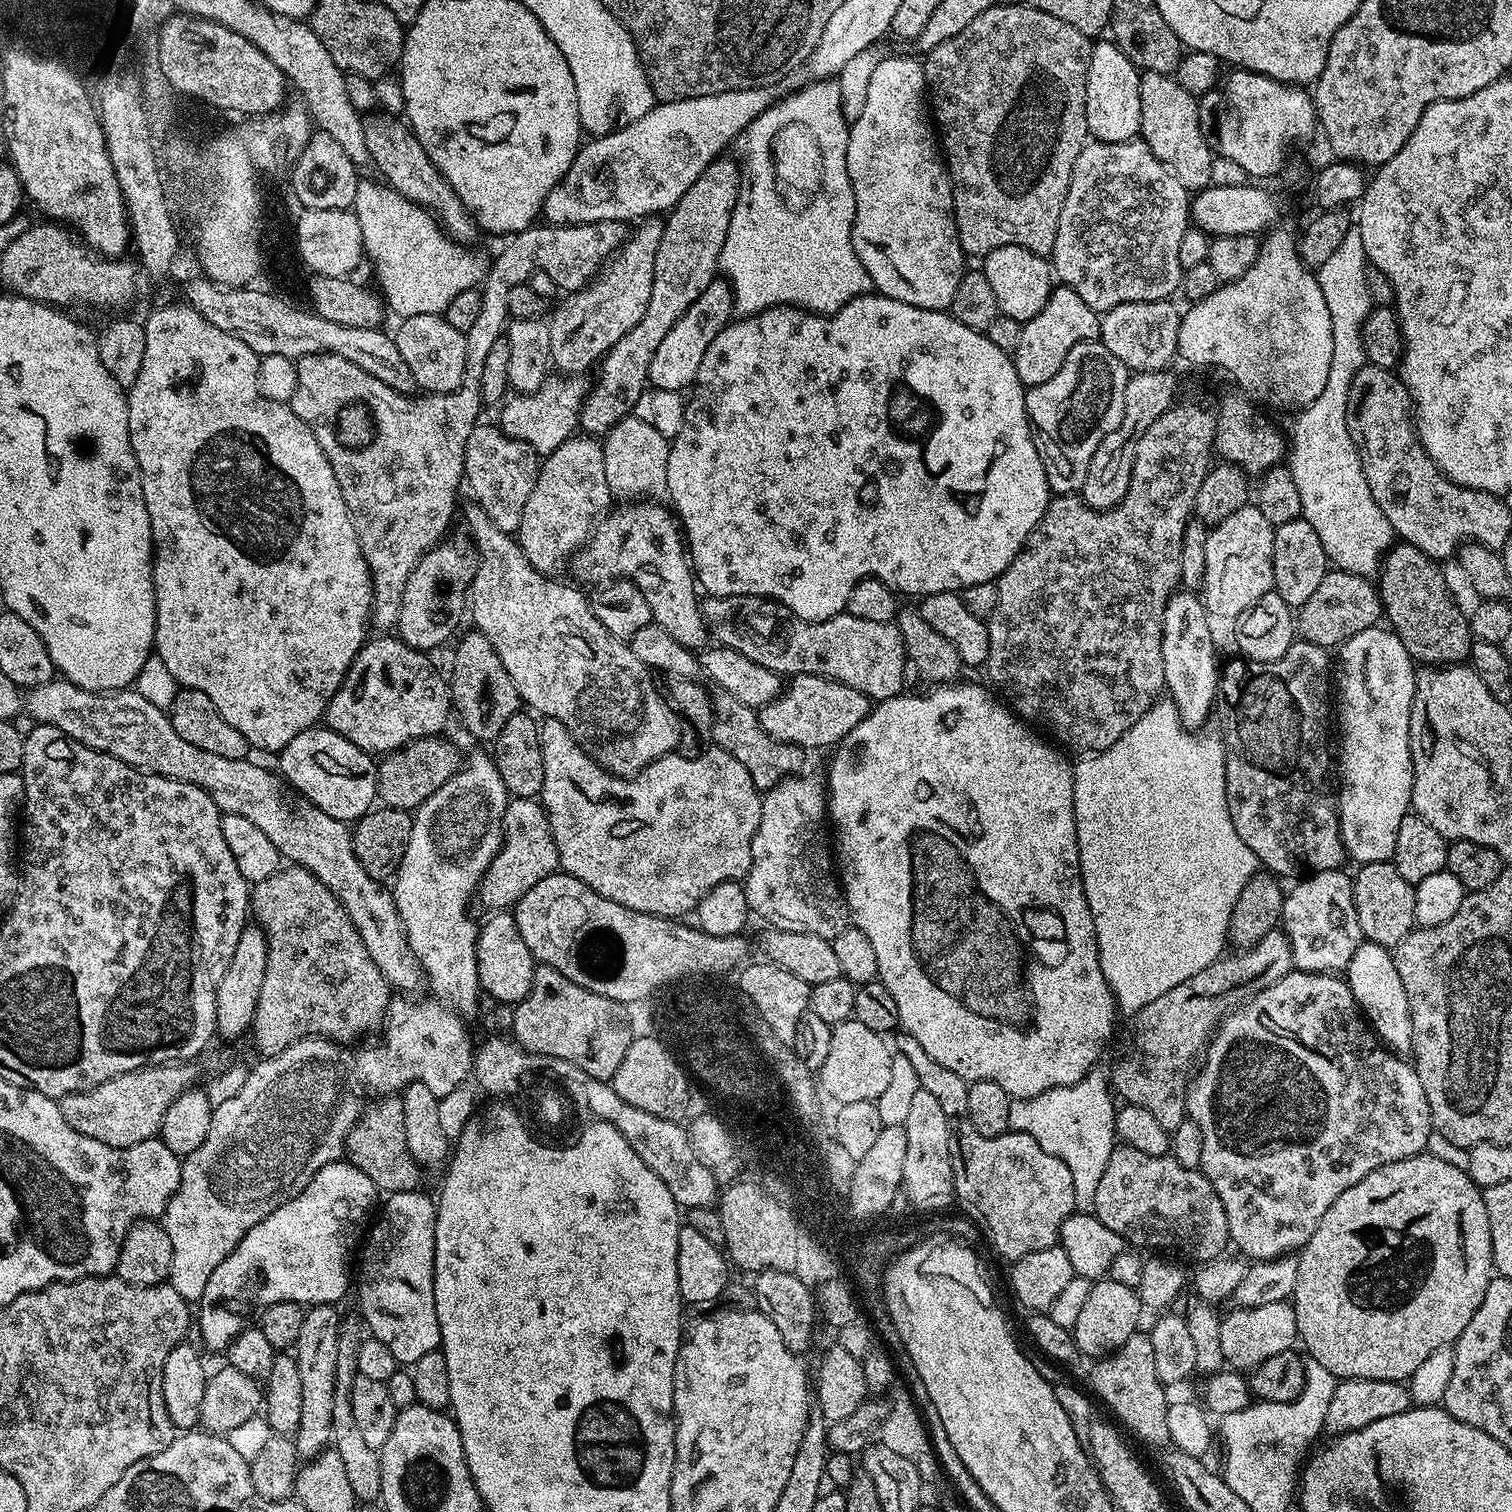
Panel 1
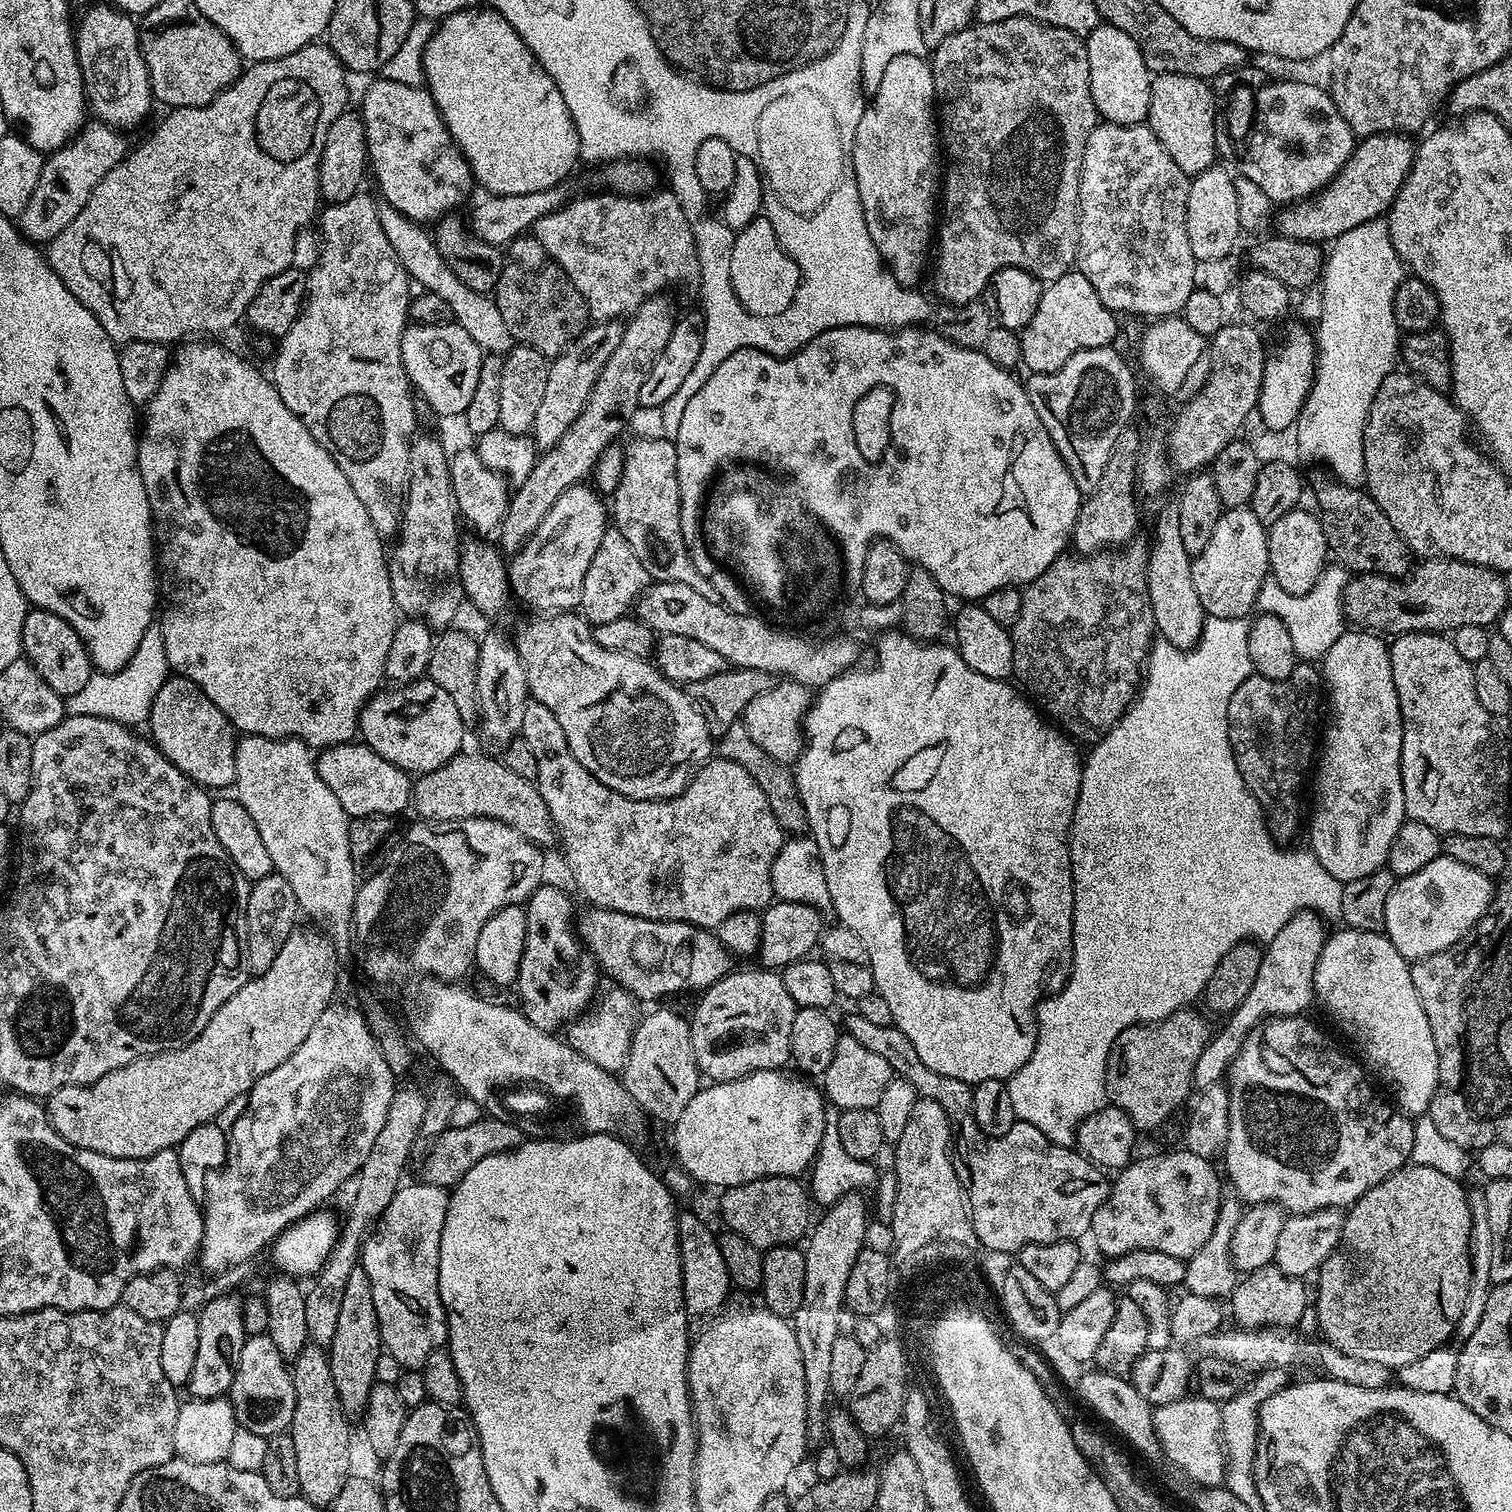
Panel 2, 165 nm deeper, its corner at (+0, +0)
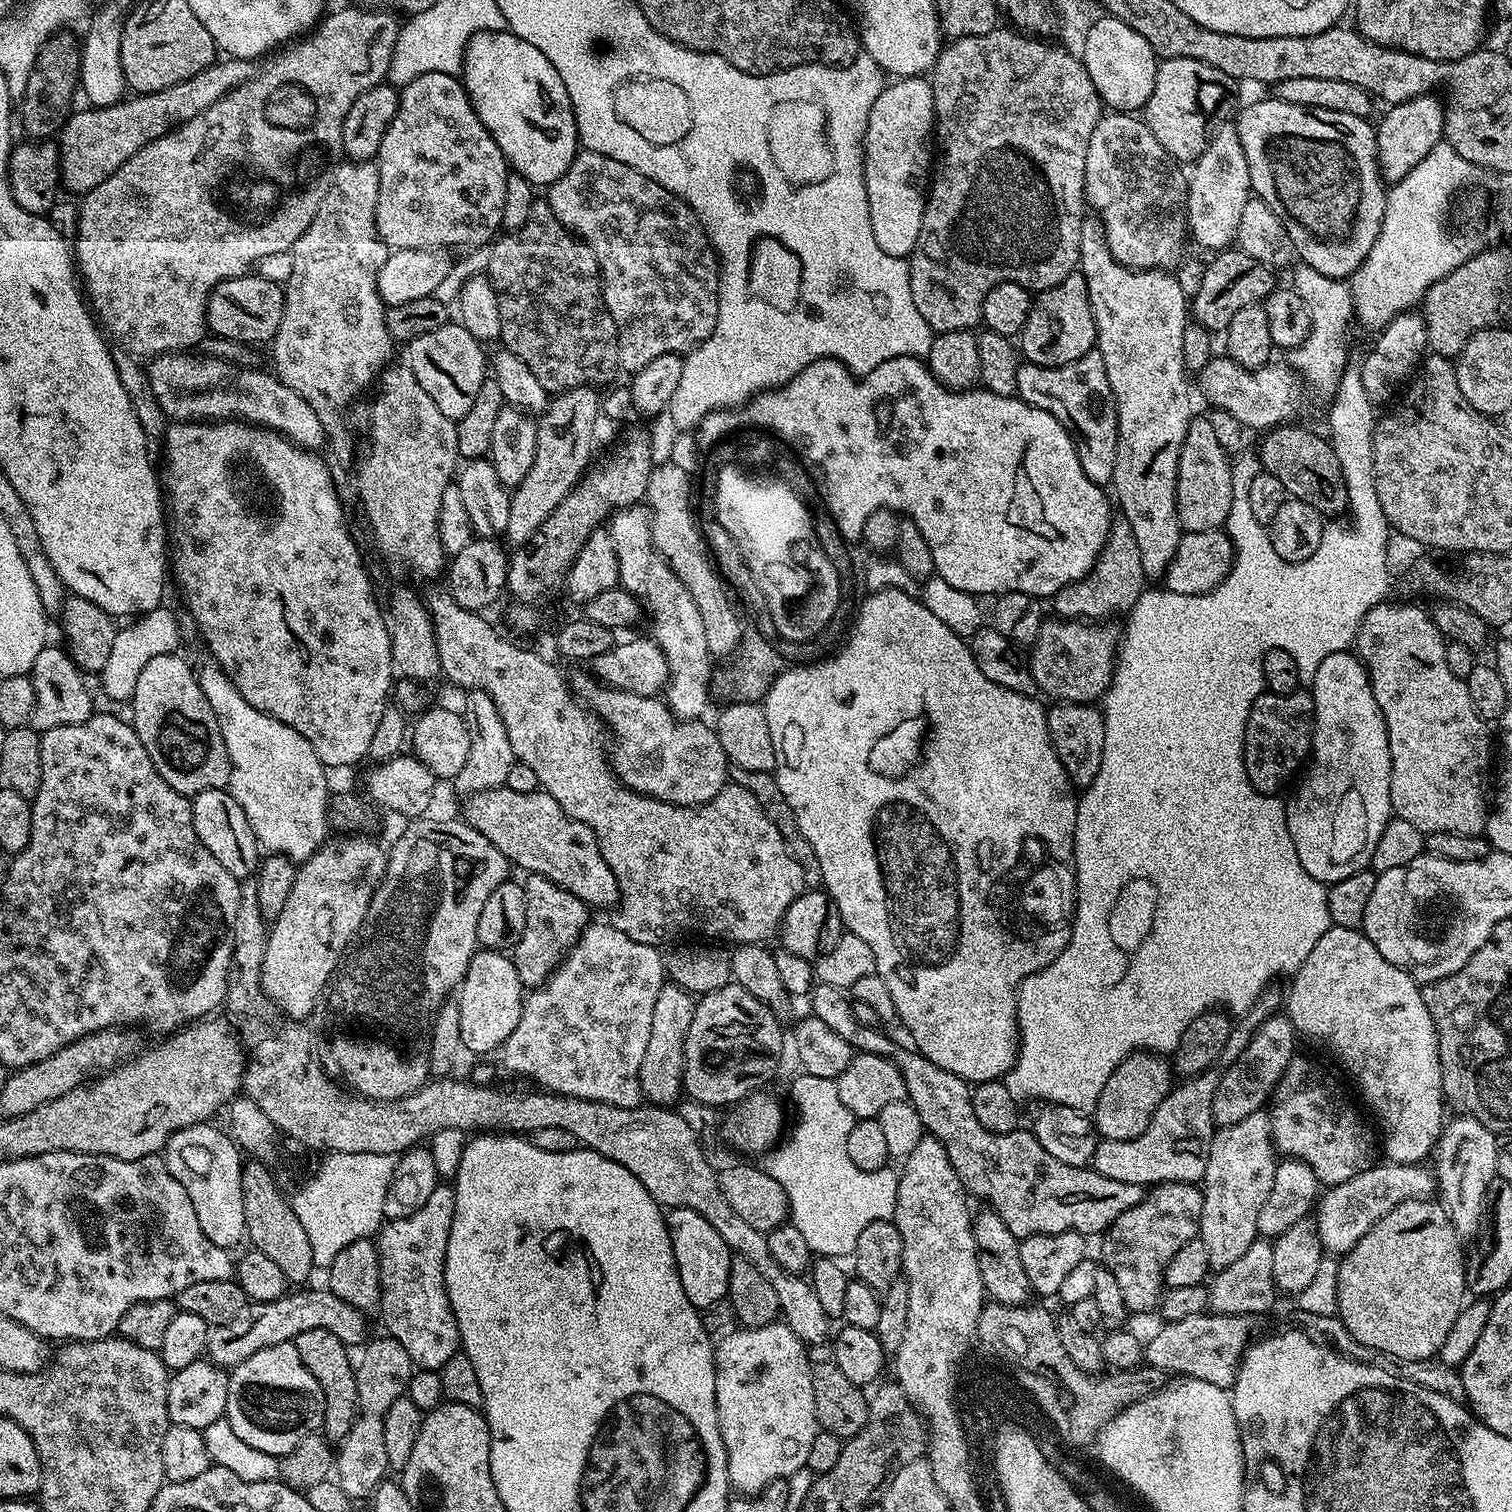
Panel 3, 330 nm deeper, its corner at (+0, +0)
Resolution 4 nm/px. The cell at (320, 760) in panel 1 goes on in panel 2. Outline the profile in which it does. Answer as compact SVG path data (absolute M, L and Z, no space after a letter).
M363 742L336 744L333 748L323 749L316 756L316 769L322 782L330 786L334 798L342 802L342 810L346 810L349 817L374 814L399 817L400 811L412 803L413 781L409 773L374 754L374 750L370 750Z

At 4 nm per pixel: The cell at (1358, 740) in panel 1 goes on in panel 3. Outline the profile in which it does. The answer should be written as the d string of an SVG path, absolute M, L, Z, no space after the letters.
M1329 651L1327 655L1321 658L1310 685L1314 718L1308 773L1306 768L1304 781L1297 786L1292 797L1287 797L1284 810L1294 850L1298 850L1298 862L1306 866L1306 874L1325 886L1342 878L1350 878L1350 874L1358 874L1371 865L1374 846L1378 846L1382 830L1386 830L1388 821L1394 816L1390 802L1392 763L1386 722L1382 718L1378 698L1374 698L1368 671L1364 669L1360 657L1351 651Z

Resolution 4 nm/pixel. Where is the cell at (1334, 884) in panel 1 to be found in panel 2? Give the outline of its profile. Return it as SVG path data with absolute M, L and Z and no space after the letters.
M1311 910L1295 912L1274 934L1274 938L1267 941L1266 951L1262 958L1262 966L1258 966L1258 978L1254 978L1254 986L1250 986L1250 994L1223 1021L1220 1033L1213 1035L1208 1045L1198 1054L1198 1062L1194 1066L1192 1075L1193 1085L1203 1089L1211 1084L1221 1083L1225 1079L1229 1065L1238 1054L1242 1042L1259 1024L1273 1016L1299 1016L1307 1013L1308 1007L1314 1004L1314 966L1322 954L1322 946L1326 939L1324 932L1325 921Z

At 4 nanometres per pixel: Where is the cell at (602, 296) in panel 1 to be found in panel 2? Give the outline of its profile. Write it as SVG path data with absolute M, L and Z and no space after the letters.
M596 322L584 329L559 356L549 363L546 391L542 403L538 406L538 414L534 414L534 422L530 436L540 450L554 447L558 438L570 430L574 418L586 406L586 398L590 398L590 390L602 374L602 366L606 366L606 358L614 354L618 342L622 342L624 324L620 322Z

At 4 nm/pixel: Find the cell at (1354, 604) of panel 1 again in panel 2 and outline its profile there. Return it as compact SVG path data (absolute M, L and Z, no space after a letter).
M1433 556L1421 559L1411 569L1410 578L1353 575L1344 588L1344 614L1349 625L1377 634L1389 632L1392 638L1404 632L1451 634L1462 626L1492 626L1510 604L1504 580L1493 568L1451 560L1448 556Z

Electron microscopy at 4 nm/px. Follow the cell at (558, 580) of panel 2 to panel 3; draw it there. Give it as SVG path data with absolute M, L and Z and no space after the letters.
M479 690L469 691L465 696L468 697L464 700L462 715L468 725L470 750L466 754L462 770L458 770L454 787L461 792L461 797L467 798L472 793L504 787L506 773L510 771L514 757L506 726L502 726L502 714L498 714L498 706L494 706L494 698Z

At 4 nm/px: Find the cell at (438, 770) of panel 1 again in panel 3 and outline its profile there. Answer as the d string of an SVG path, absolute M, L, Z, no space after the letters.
M505 787L491 788L472 793L464 804L465 823L483 834L511 865L550 878L593 909L611 909L619 901L620 887L602 858L594 830L570 818L548 792L539 788L523 794Z

